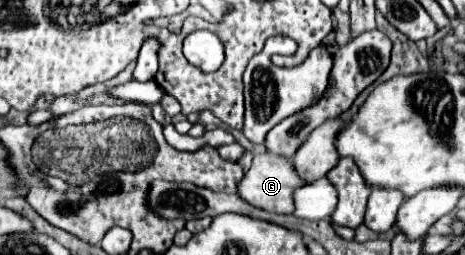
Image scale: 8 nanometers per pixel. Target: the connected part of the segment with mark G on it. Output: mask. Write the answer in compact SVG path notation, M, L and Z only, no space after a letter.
M258 154L252 160L252 168L244 174L244 178L240 180L238 186L238 196L242 200L246 200L248 204L268 210L268 212L276 212L276 214L292 214L294 212L294 200L292 200L292 192L296 188L304 186L304 182L296 176L294 166L290 160L276 156L276 154Z

